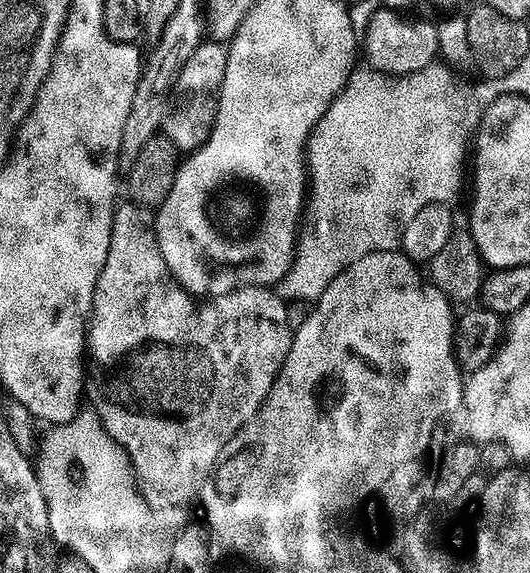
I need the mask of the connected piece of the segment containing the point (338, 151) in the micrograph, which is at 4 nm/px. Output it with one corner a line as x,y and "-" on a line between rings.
434,62
425,71
407,76
387,76
385,73
378,72
377,69
368,66
358,67
349,76
349,81
345,83
343,90
331,102
331,106
327,106
323,118
319,118
319,122
313,127
313,133
309,135
309,142
305,145
307,203
303,213
303,223
297,237
297,250
293,254
293,264
285,277
275,286
275,291
282,300
286,302
292,302
292,300
312,302
317,300
323,294
325,287
341,271
347,266
351,266
359,258
363,258
372,252
392,252
400,249
401,235
407,226
407,222
411,222
411,218
415,218
415,214
419,214
419,210
423,210
423,206
431,206
432,204
452,205
454,203
453,199
461,192
461,179
464,176
466,179
467,176
467,157
471,152
477,123
481,120
483,104
482,101
477,101
472,86
464,84
452,71
456,72
448,63

